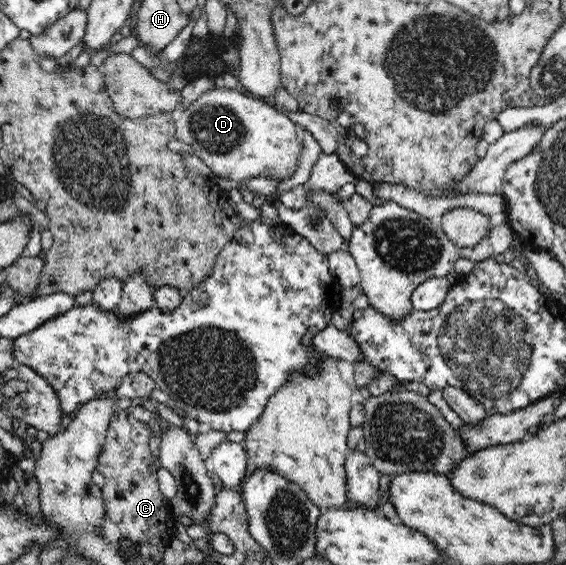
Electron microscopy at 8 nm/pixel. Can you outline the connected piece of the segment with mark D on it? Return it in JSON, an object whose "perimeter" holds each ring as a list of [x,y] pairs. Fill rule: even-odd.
{"perimeter":[[[214,88],[196,100],[184,112],[175,116],[177,126],[176,140],[190,145],[196,155],[212,170],[212,175],[244,182],[251,178],[270,178],[285,180],[297,173],[304,149],[304,128],[288,118],[285,113],[276,110],[268,100],[253,99],[240,88],[224,90]]]}

